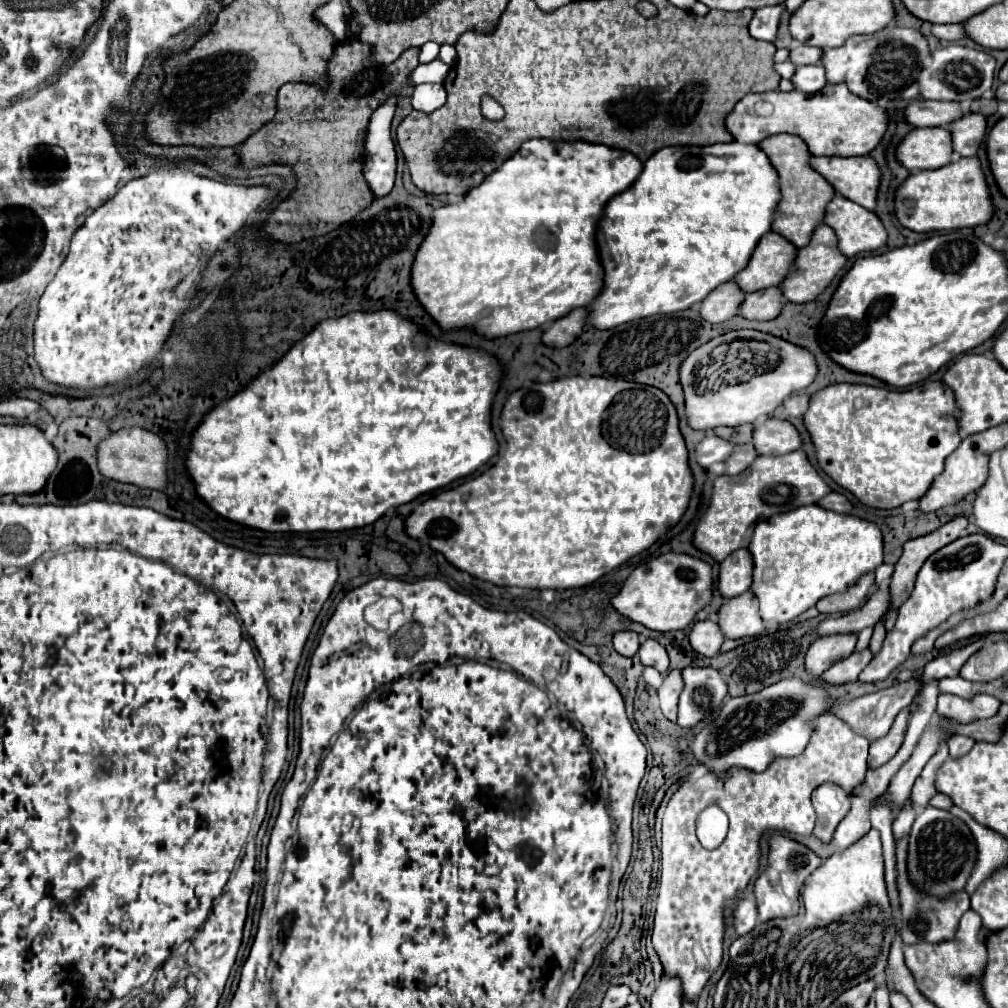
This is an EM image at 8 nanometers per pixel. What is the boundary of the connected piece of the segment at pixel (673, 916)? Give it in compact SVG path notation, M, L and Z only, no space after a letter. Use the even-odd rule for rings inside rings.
M826 714L816 720L816 730L800 756L776 760L762 774L730 770L724 778L716 778L708 772L696 780L694 786L684 782L674 792L662 820L660 882L652 944L662 960L664 974L682 978L686 998L696 1000L722 962L722 908L726 902L732 902L756 874L760 836L772 830L812 834L816 820L810 802L812 790L824 782L834 782L852 792L866 776L866 758L868 740L856 734L838 716ZM708 804L718 804L730 818L730 832L716 850L702 848L696 838L696 818Z

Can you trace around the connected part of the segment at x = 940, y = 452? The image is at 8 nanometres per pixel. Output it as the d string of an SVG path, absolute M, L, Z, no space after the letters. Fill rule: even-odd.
M926 382L912 390L884 390L860 384L834 384L810 396L810 406L802 416L816 450L820 468L844 490L852 492L864 506L892 510L908 500L920 500L932 478L944 470L944 460L962 442L956 430L956 406L952 392L942 382Z

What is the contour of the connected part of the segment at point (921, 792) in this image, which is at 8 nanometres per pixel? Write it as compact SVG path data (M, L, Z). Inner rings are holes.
M940 744L940 748L936 750L936 754L928 760L928 764L924 766L922 774L916 778L914 782L914 788L912 788L912 804L916 810L922 810L928 806L928 800L936 794L936 788L934 788L934 776L936 776L936 770L940 768L940 764L944 764L948 760L948 746L946 744Z

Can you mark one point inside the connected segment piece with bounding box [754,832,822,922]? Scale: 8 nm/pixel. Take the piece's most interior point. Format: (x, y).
(777, 889)

